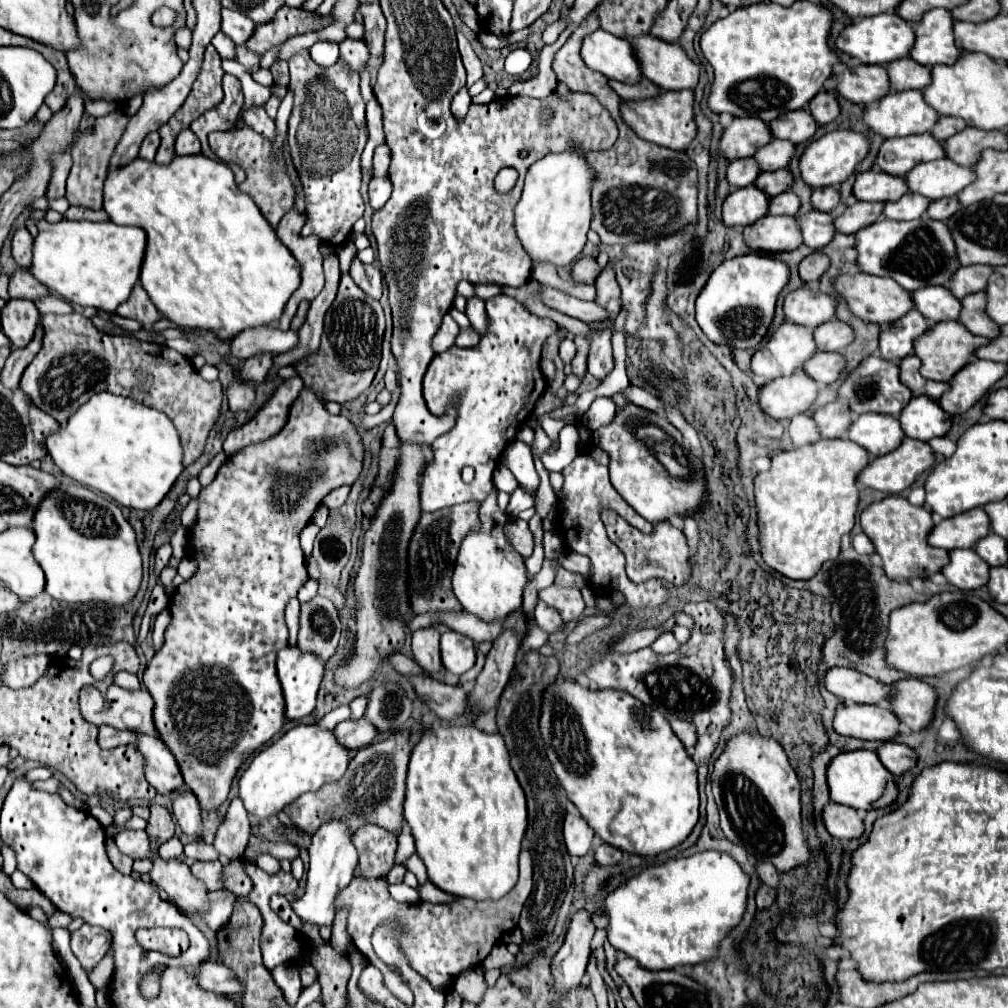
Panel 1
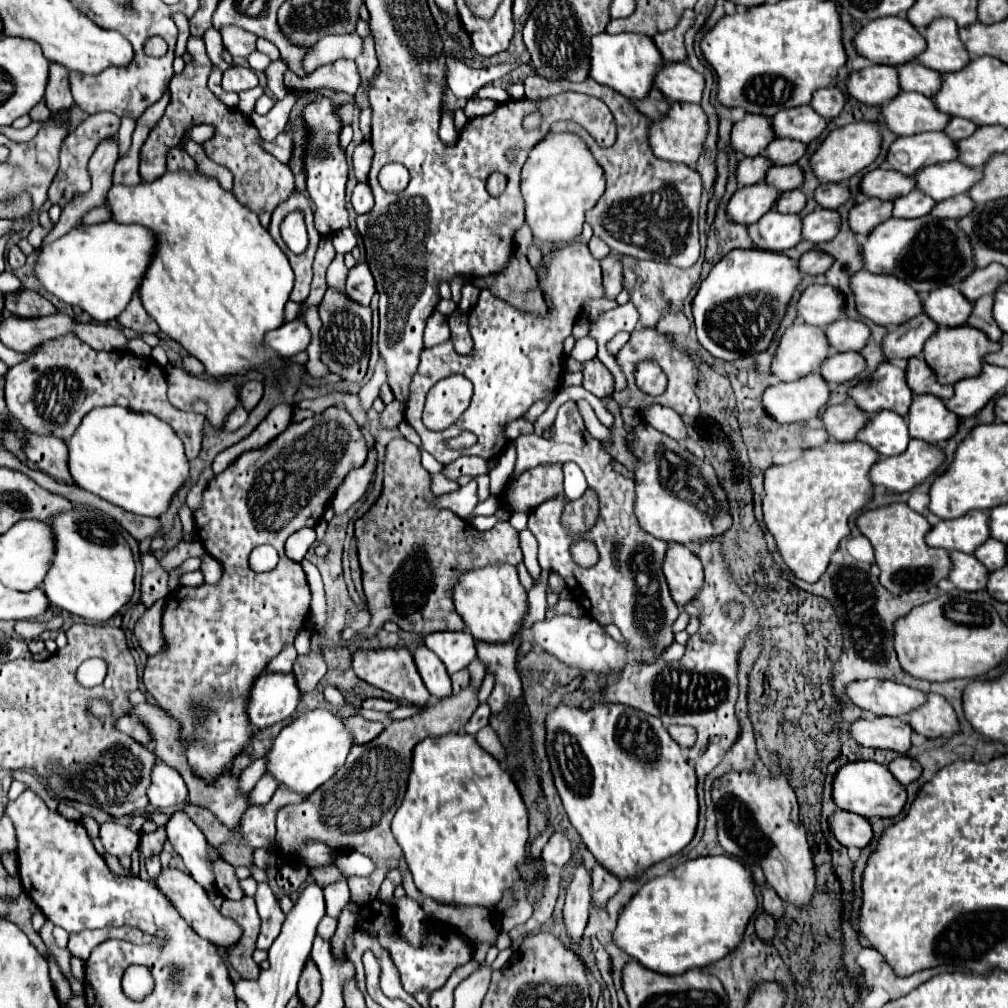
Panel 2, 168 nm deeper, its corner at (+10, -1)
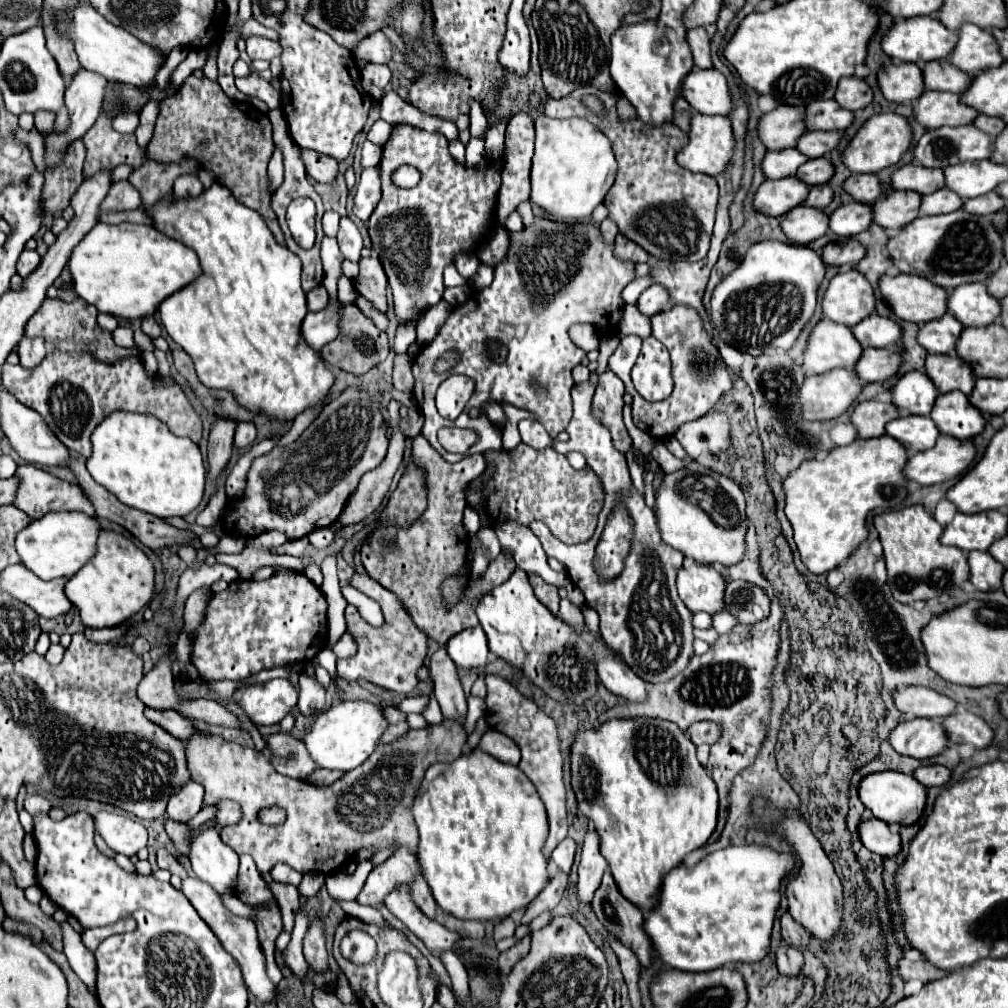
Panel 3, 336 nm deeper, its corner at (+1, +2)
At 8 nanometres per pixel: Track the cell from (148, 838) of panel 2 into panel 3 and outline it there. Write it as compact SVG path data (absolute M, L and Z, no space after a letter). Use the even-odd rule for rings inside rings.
M160 848L160 850L156 852L156 860L158 860L158 866L160 866L160 868L166 868L166 870L170 870L172 874L180 874L180 878L186 878L186 870L182 868L182 864L180 864L166 848Z

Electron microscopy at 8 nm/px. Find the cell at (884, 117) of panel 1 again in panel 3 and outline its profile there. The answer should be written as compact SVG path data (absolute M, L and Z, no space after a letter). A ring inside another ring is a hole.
M924 90L922 96L914 102L914 118L928 130L972 124L976 116L978 112L974 108L960 104L960 96L950 92Z

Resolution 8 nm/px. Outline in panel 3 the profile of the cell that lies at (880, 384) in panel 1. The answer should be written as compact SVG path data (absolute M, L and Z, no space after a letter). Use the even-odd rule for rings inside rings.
M912 370L900 376L896 386L890 388L890 394L892 394L892 404L900 410L900 414L928 416L938 390L924 372Z

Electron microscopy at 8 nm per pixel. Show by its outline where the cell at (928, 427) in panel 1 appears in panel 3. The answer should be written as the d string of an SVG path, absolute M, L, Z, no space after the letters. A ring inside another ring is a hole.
M958 390L940 394L934 402L930 418L938 426L940 434L954 436L958 440L974 438L984 428L982 412L976 410L968 396Z

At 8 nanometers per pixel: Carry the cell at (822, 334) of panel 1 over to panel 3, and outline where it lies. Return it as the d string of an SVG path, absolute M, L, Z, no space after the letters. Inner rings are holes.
M872 314L858 322L852 328L854 338L864 346L874 346L874 348L886 348L894 346L900 340L900 326L892 322L890 318L882 318L878 314Z

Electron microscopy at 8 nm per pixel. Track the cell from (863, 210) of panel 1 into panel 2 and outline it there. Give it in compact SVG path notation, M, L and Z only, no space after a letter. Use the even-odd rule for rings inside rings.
M867 199L859 205L855 205L849 213L849 227L855 233L871 233L879 223L891 219L893 213L893 201L881 201L881 199Z

